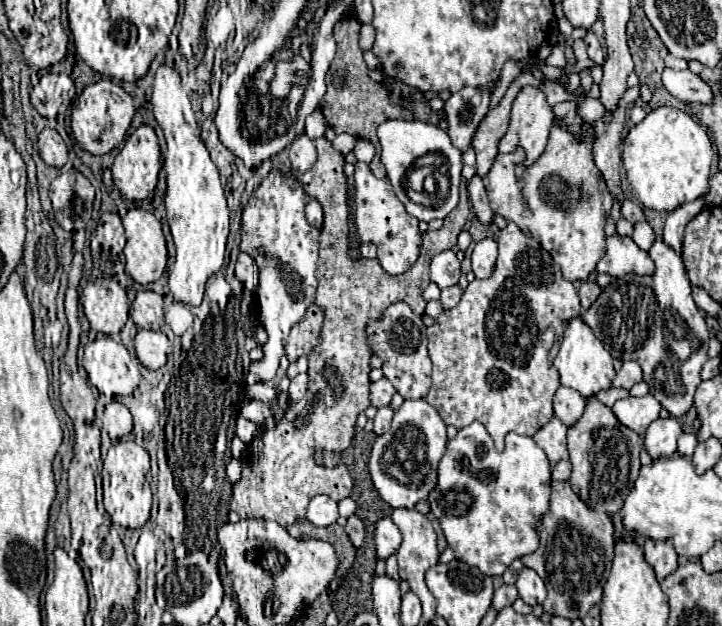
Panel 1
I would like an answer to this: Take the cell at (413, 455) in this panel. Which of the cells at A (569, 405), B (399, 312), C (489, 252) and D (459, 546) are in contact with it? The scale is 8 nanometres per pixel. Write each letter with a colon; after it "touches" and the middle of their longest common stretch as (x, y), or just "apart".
A: apart
B: touches (414, 399)
C: apart
D: touches (437, 471)

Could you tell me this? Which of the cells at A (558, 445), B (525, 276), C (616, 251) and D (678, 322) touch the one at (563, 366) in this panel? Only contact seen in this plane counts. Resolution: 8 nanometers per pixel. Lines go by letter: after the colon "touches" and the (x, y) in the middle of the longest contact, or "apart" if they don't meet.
A: apart
B: touches (559, 348)
C: apart
D: touches (597, 337)

